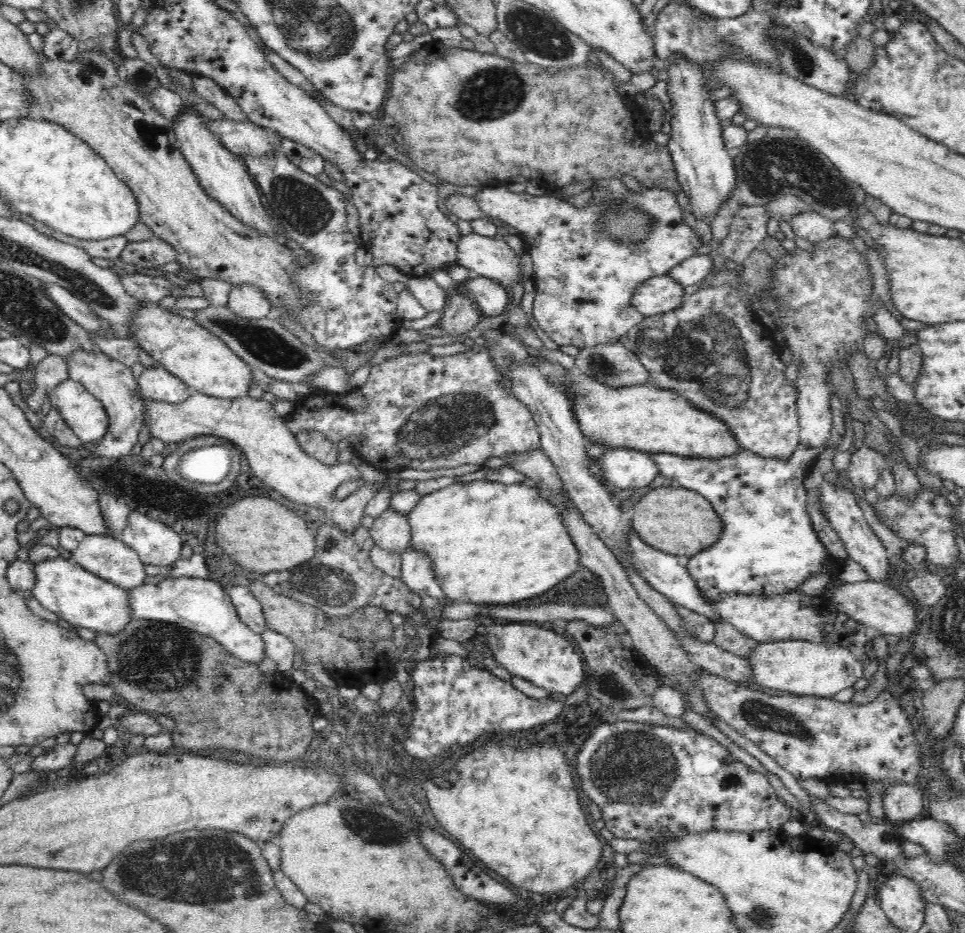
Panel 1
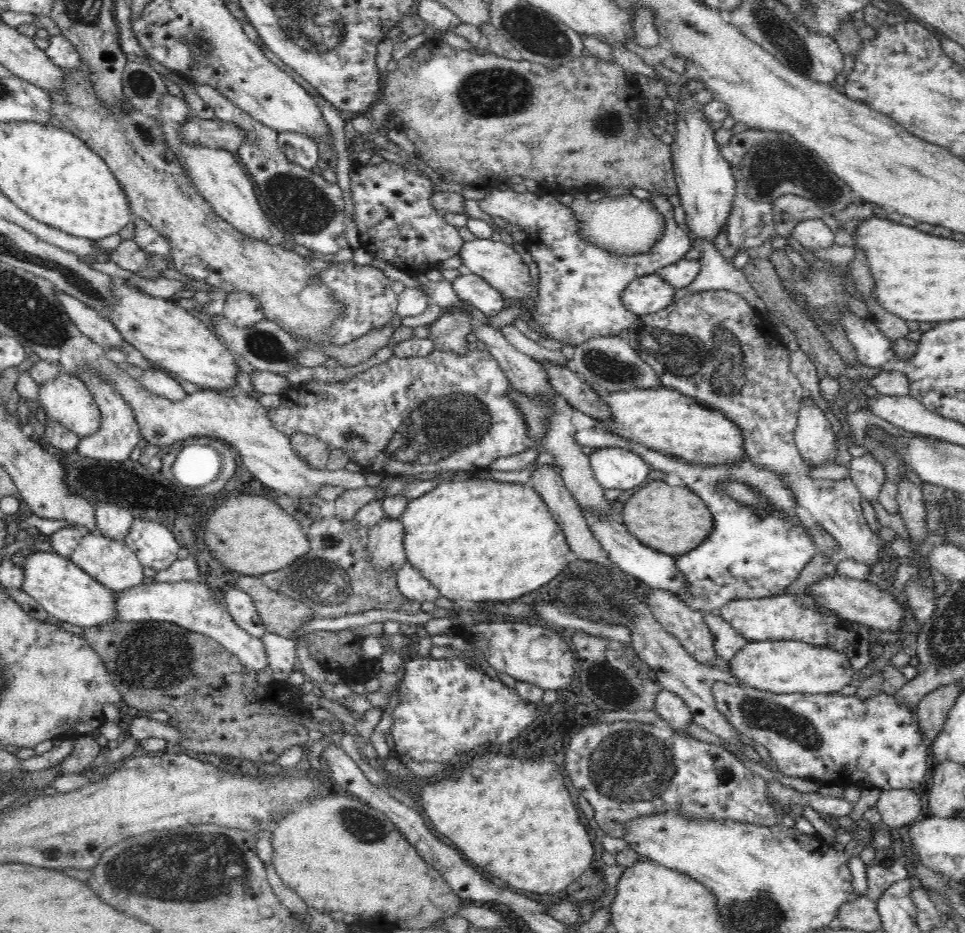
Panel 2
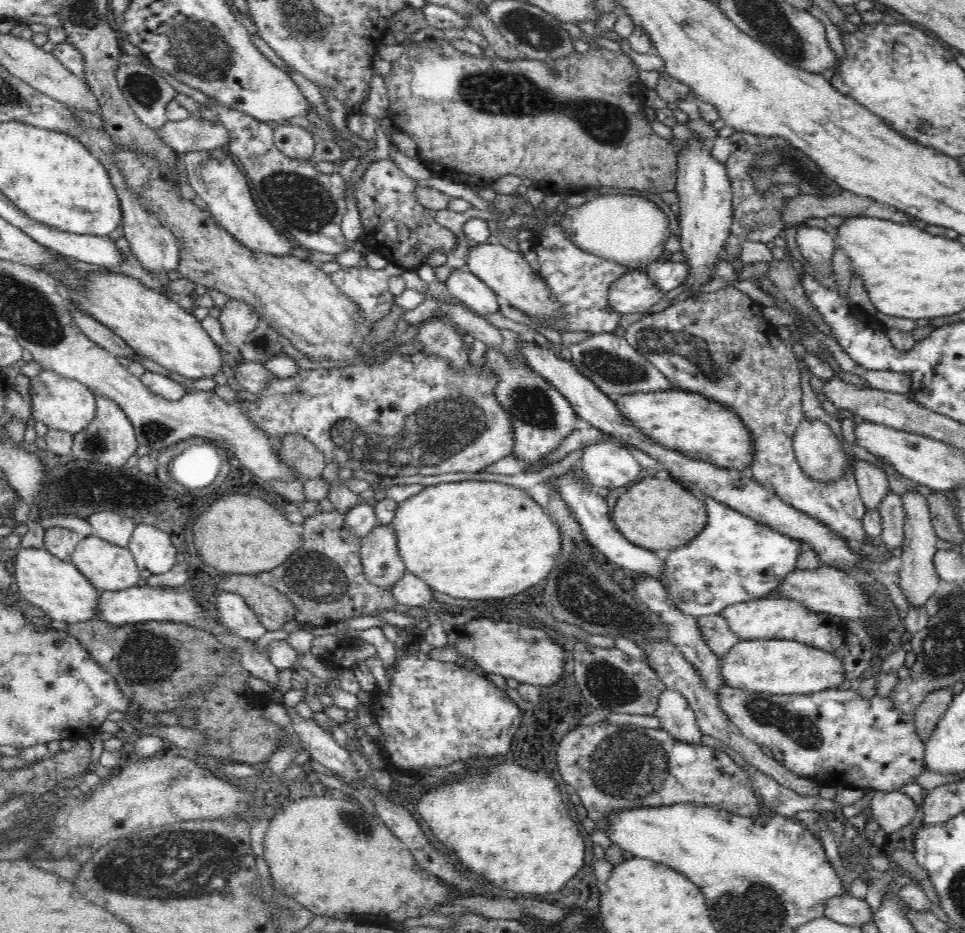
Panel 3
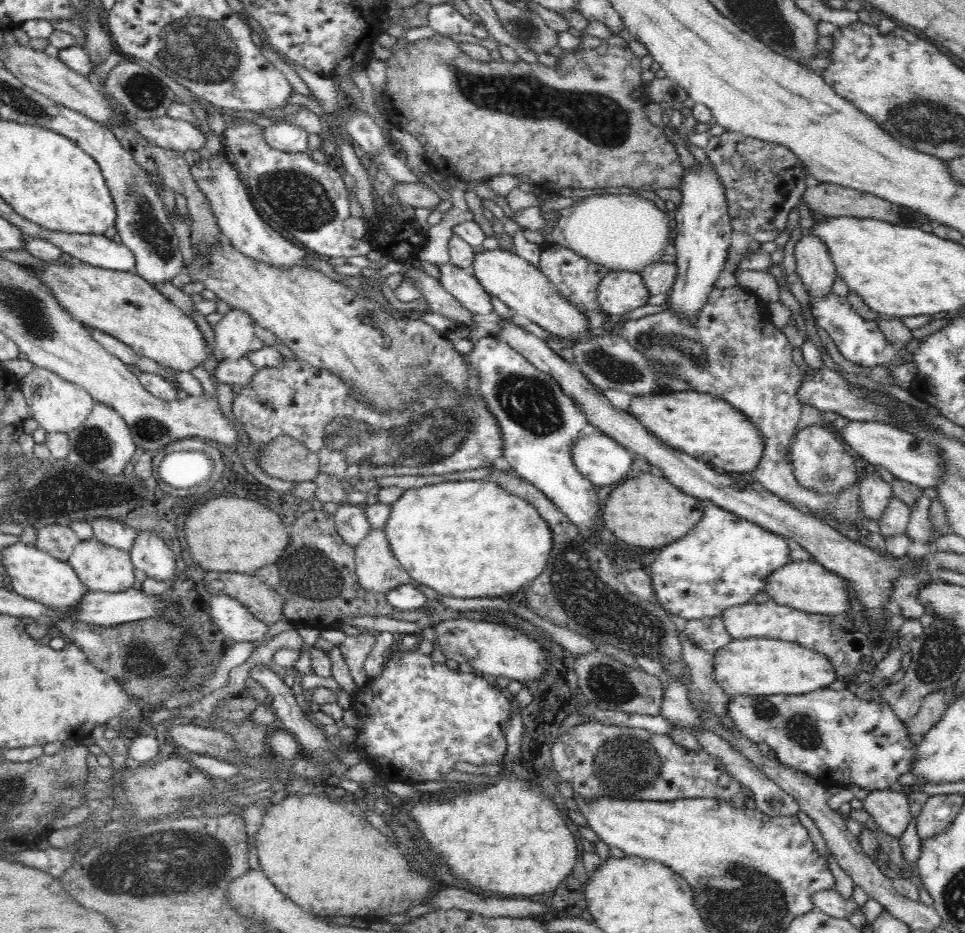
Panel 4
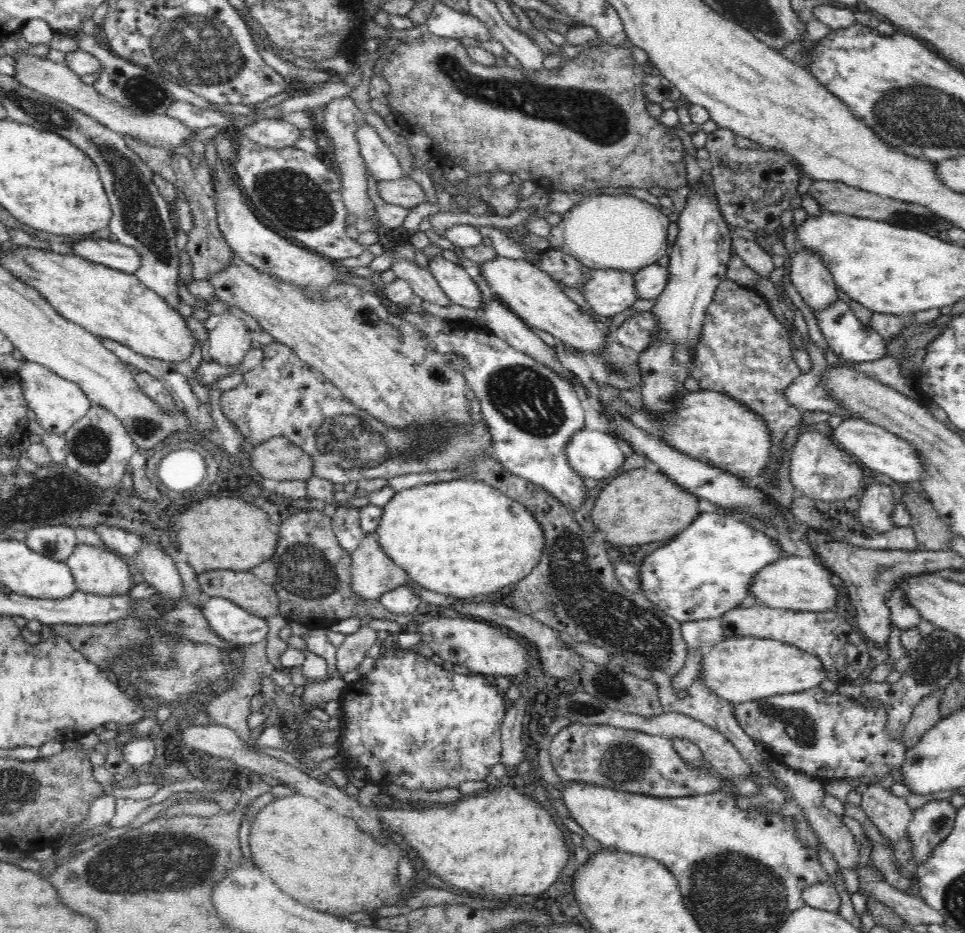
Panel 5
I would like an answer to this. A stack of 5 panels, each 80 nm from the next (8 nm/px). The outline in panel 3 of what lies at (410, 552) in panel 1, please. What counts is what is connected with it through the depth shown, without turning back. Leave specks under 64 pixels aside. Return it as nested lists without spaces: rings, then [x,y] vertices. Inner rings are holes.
[[[408,571],[391,587],[391,591],[396,602],[404,606],[428,606],[433,599],[432,589]]]

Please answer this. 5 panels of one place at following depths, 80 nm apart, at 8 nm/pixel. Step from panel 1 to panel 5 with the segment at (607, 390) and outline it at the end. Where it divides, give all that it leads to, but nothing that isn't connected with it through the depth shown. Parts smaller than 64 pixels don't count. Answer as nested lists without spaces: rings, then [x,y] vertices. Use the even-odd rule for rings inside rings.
[[[703,390],[686,393],[674,412],[668,412],[668,415],[652,415],[643,407],[641,412],[654,422],[654,427],[672,447],[738,478],[761,481],[766,464],[773,455],[772,436],[764,420],[722,392]]]

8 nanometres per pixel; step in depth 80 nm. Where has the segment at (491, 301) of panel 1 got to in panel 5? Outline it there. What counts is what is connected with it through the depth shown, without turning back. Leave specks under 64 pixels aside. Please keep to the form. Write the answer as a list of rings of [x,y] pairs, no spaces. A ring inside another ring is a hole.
[[[444,257],[428,258],[428,270],[453,304],[460,304],[478,312],[483,307],[482,294],[474,279],[464,270]]]

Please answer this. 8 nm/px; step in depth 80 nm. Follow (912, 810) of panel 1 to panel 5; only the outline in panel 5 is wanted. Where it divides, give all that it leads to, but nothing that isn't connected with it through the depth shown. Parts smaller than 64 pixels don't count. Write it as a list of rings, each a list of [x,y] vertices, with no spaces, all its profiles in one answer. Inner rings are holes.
[[[879,781],[869,783],[861,794],[862,810],[884,837],[897,843],[907,836],[907,828],[913,817],[911,799],[893,795]]]

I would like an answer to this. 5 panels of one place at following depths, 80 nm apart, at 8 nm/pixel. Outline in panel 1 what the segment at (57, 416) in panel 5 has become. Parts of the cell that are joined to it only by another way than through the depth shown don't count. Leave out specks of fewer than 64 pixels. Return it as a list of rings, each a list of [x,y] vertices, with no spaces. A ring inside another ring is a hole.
[[[64,380],[47,394],[51,408],[60,413],[83,443],[95,443],[108,433],[110,420],[103,404],[84,386]]]

